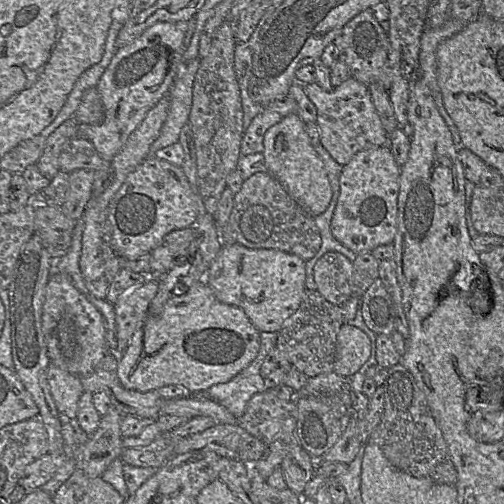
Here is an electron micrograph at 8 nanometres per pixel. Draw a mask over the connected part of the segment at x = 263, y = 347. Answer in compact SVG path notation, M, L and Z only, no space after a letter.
M261 332L260 349L256 358L230 381L211 386L206 396L240 419L251 397L267 390L260 369L265 357L275 347L277 336L276 332Z

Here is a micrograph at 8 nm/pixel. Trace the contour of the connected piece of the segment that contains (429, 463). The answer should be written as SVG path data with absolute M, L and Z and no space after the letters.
M401 364L388 369L382 384L384 411L368 442L378 445L393 466L414 477L427 477L436 483L454 485L457 471L442 432L431 413L425 394L413 375Z

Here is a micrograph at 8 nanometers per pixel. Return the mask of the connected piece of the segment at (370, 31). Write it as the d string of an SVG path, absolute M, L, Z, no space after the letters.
M366 9L348 21L332 43L338 49L339 60L346 63L352 77L366 86L380 83L387 91L389 90L391 86L391 69L388 67L390 41L388 33L376 20L372 9Z

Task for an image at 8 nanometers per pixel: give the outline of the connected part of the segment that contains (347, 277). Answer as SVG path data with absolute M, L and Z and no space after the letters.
M326 252L314 268L317 291L330 303L341 306L352 296L353 264L342 253Z

